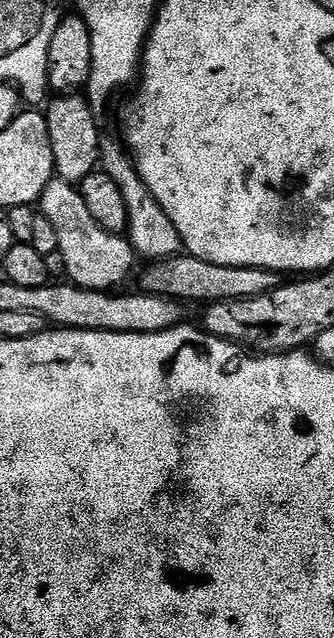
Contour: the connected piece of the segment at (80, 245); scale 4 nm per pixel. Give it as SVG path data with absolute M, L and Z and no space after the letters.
M58 178L51 179L39 195L37 208L42 216L49 218L49 226L53 226L57 233L59 253L65 258L65 276L70 283L97 292L111 292L122 289L119 287L123 280L130 278L131 271L133 276L137 257L130 240L106 232L93 222L93 214L86 209L85 200L76 185Z

